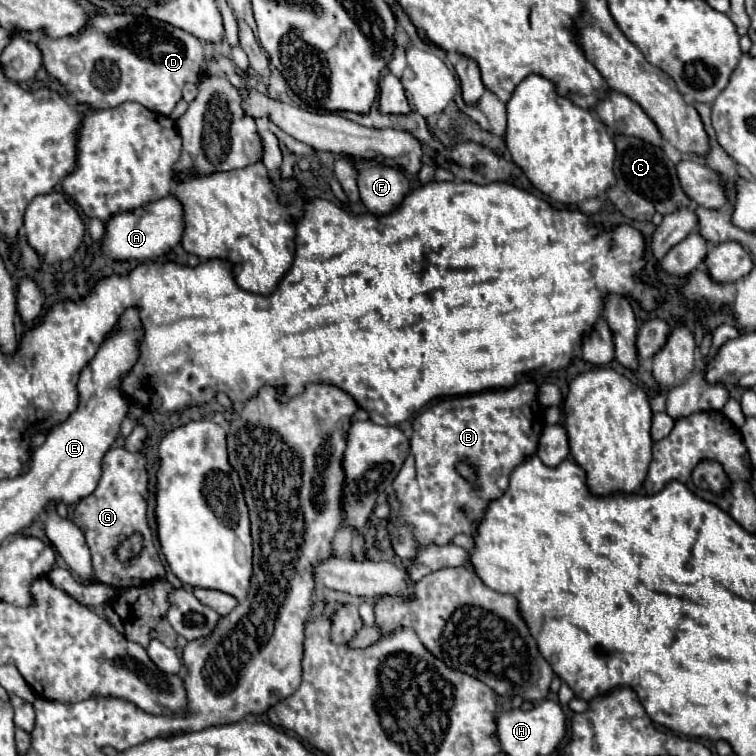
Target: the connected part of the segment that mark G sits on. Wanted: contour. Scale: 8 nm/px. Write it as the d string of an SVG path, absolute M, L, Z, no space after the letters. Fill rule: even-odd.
M113 447L103 457L103 475L97 489L77 503L73 523L83 531L91 549L95 569L93 581L111 585L113 589L129 589L165 577L165 569L159 561L157 549L153 545L153 535L145 517L147 503L143 493L147 493L147 481L149 475L145 469L145 457L141 453L129 453L123 447ZM133 533L139 533L143 537L143 549L127 561L117 559L119 545Z

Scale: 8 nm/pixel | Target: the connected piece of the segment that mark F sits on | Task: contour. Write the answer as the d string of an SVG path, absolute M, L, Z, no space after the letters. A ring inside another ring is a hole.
M351 155L347 159L353 161L361 201L371 213L383 215L393 211L409 191L409 181L399 167L383 165L377 159L357 159Z

